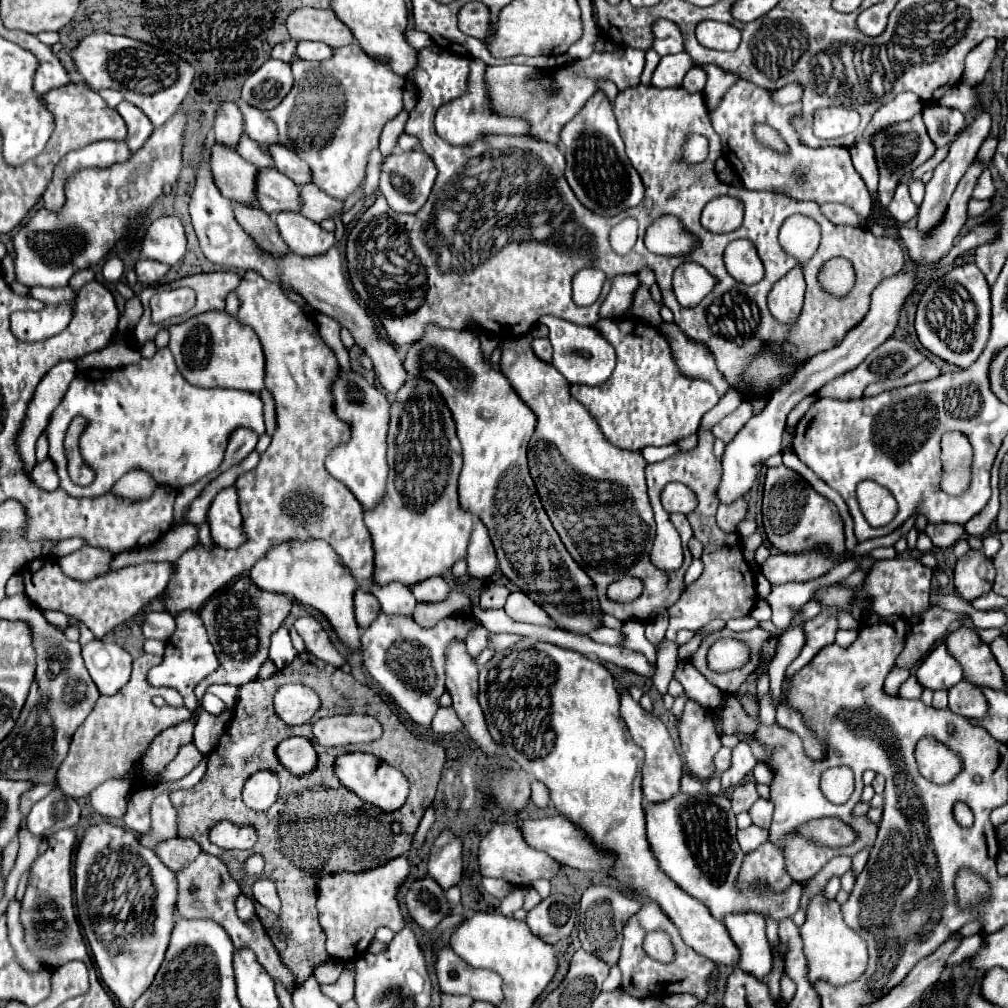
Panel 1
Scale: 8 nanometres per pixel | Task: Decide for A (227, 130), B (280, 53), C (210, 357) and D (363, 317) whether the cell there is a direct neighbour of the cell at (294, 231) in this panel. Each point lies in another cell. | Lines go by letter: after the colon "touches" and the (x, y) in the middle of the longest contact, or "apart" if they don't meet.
A: apart
B: apart
C: apart
D: touches (314, 256)

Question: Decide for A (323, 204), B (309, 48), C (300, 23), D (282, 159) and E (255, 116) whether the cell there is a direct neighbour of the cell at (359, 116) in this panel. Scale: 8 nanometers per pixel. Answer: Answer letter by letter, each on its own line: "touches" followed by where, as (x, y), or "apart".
A: touches (326, 192)
B: touches (315, 60)
C: touches (345, 46)
D: touches (300, 158)
E: touches (275, 126)

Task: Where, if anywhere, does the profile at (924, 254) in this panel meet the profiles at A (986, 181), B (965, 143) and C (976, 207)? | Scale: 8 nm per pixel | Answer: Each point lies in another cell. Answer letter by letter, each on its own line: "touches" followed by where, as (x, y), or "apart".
A: touches (977, 180)
B: touches (948, 202)
C: touches (967, 207)

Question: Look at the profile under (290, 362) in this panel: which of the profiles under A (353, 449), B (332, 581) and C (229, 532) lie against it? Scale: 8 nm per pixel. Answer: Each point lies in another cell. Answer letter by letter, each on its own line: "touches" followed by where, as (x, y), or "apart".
A: touches (339, 444)
B: touches (307, 540)
C: touches (241, 523)

